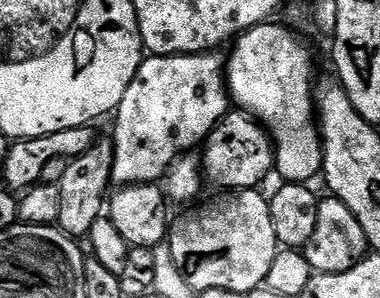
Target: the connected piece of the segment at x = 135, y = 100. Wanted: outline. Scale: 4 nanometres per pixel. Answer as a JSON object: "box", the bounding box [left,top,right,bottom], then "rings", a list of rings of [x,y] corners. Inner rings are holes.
{"box":[110,51,228,186],"rings":[[[209,51],[176,57],[145,56],[114,114],[116,130],[110,140],[114,155],[112,181],[117,186],[159,182],[178,155],[207,141],[212,128],[228,116],[226,61],[218,54]]]}

